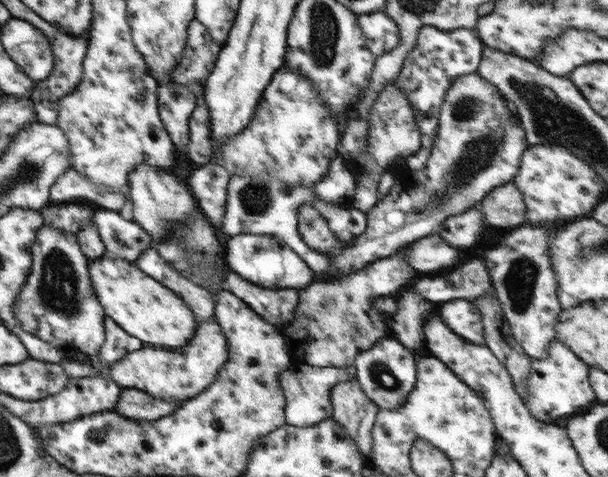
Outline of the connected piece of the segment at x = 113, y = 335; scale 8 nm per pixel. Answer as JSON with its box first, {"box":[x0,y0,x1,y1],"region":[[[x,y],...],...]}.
{"box":[100,317,144,366],"region":[[[106,317],[105,324],[106,342],[101,347],[100,358],[109,366],[143,347],[144,343],[139,338],[130,336],[113,318]]]}

